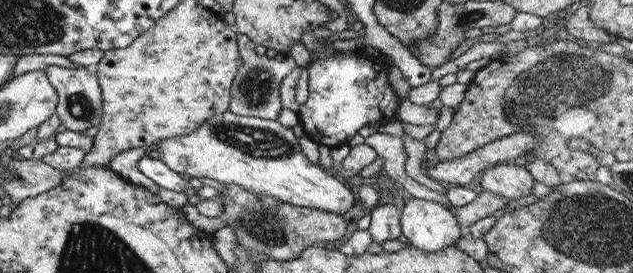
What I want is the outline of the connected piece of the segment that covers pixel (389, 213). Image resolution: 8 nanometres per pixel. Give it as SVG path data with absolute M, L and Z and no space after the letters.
M380 205L369 212L371 223L368 232L372 234L374 242L396 240L402 234L400 224L402 212L396 205Z

